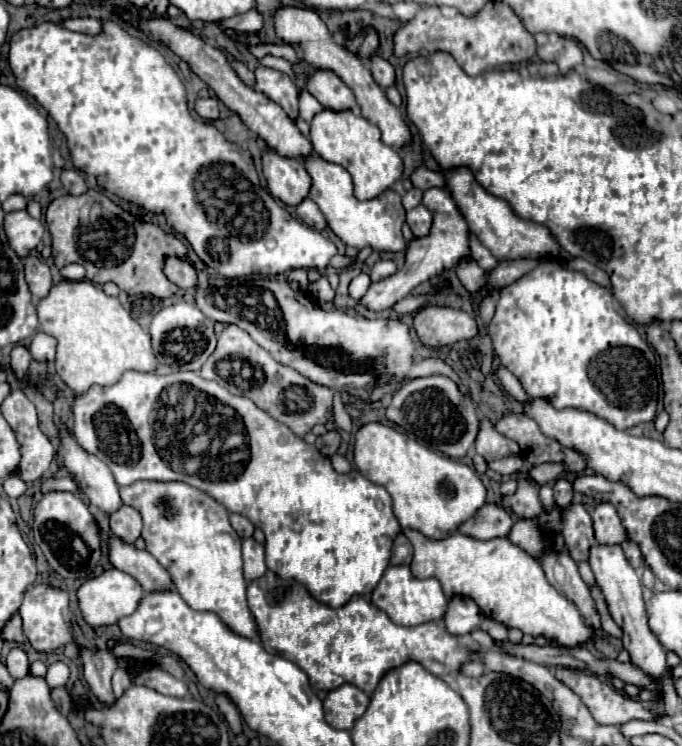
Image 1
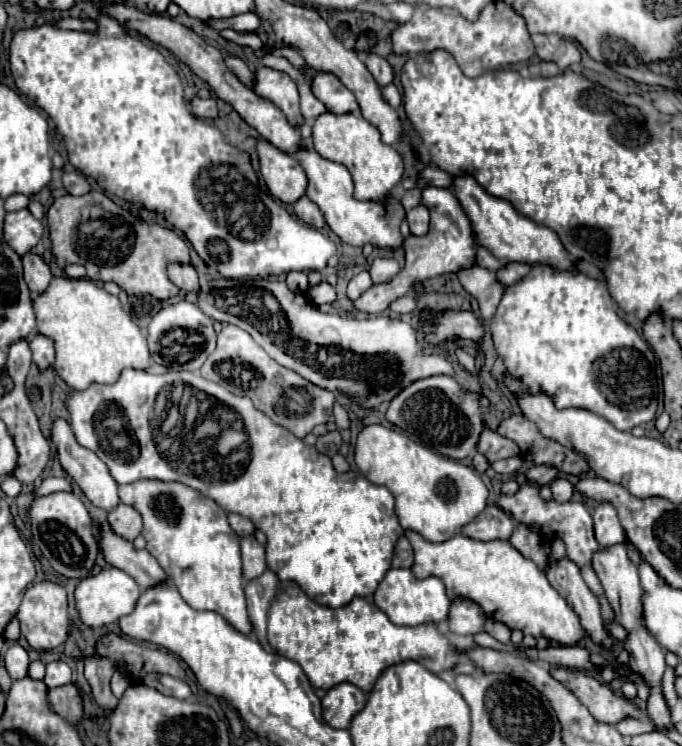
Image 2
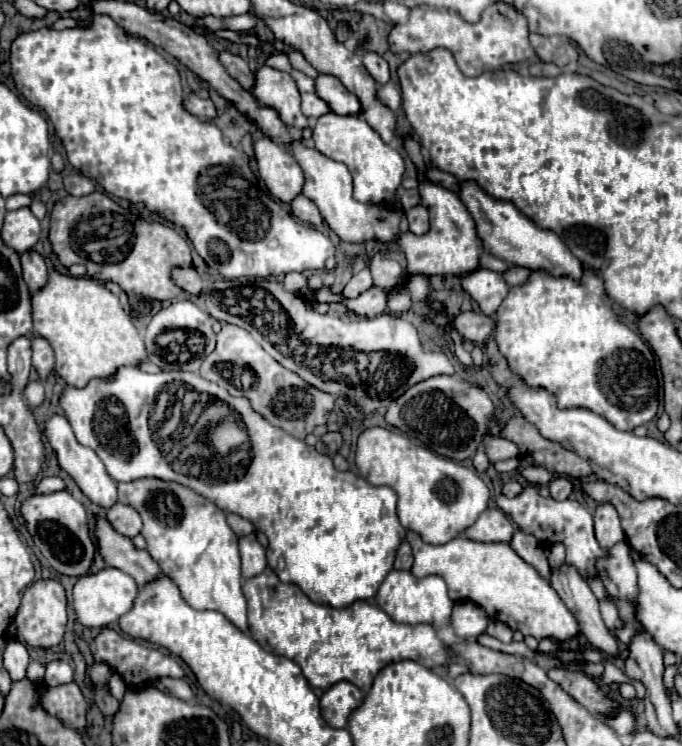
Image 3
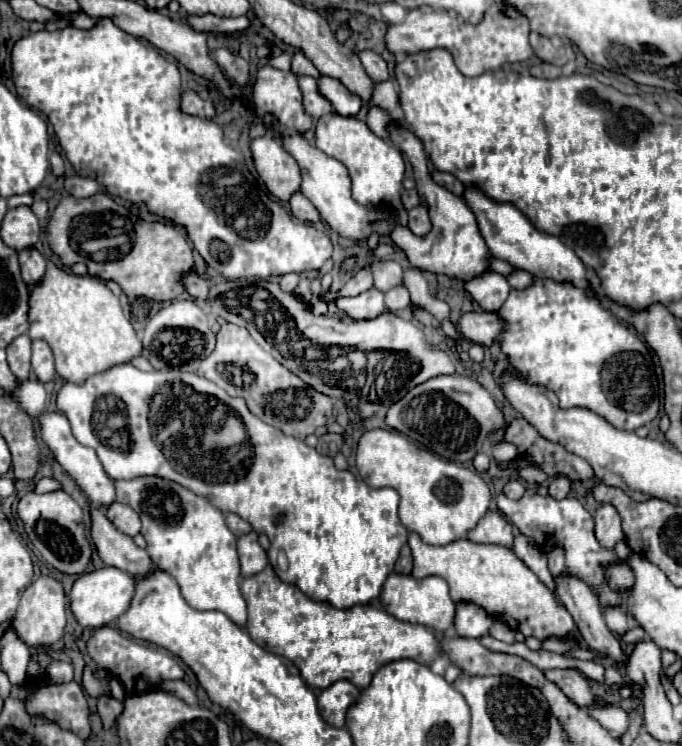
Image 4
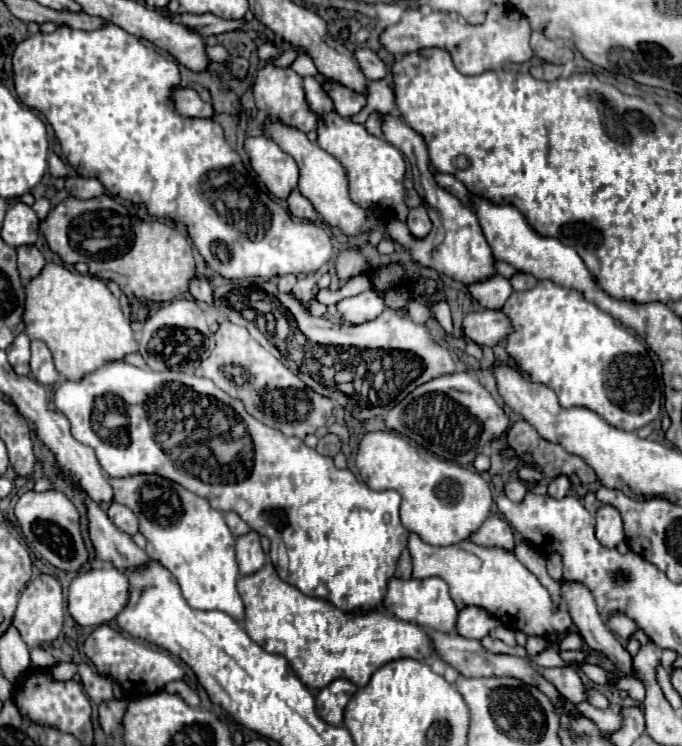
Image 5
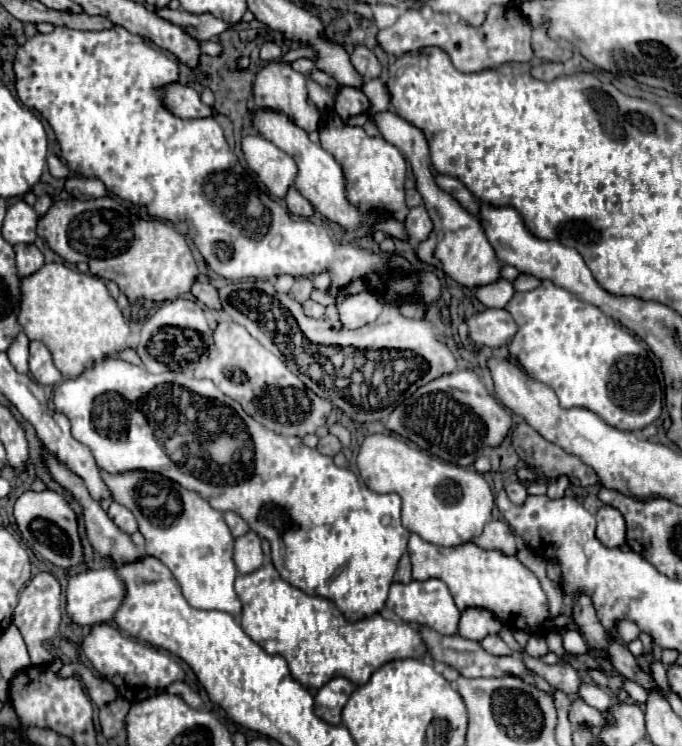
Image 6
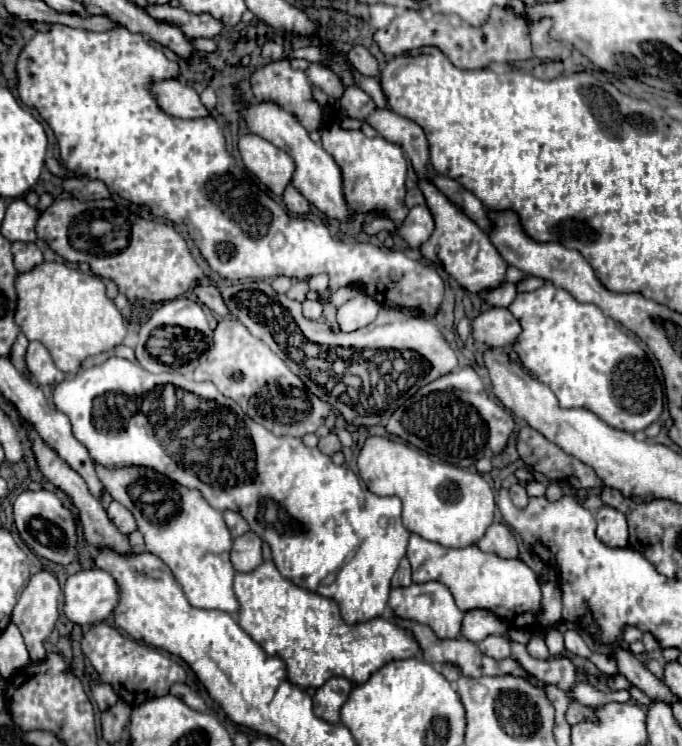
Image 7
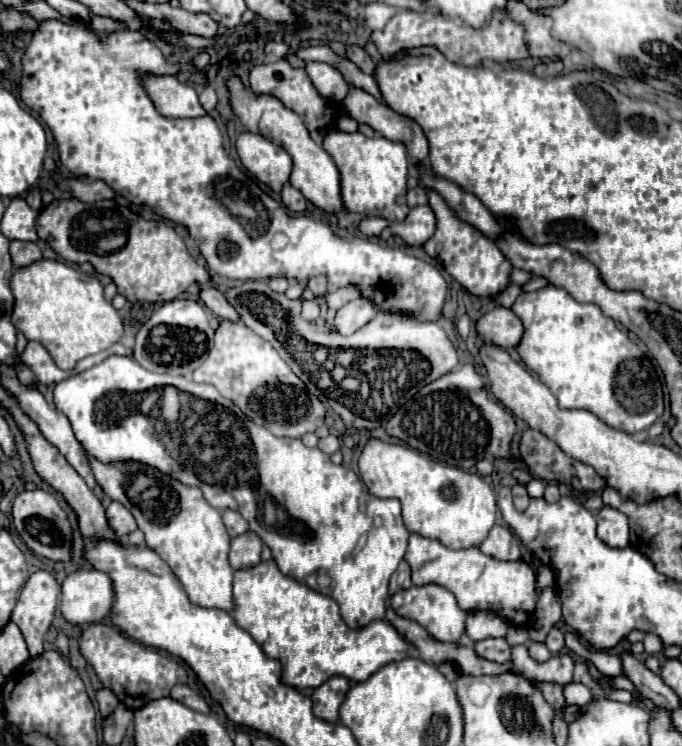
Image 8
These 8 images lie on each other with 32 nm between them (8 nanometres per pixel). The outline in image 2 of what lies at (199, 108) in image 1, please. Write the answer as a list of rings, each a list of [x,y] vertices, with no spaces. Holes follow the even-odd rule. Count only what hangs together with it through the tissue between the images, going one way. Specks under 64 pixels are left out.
[[[194,98],[192,100],[192,112],[198,116],[198,118],[204,118],[204,120],[214,120],[218,116],[218,106],[216,106],[216,100],[214,98],[208,98],[208,100],[202,100],[202,98]]]

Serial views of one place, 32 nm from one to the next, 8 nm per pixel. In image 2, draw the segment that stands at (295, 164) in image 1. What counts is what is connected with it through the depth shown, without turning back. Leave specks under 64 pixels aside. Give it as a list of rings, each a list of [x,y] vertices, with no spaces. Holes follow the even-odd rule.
[[[264,140],[258,144],[258,154],[260,172],[274,198],[284,204],[294,204],[306,194],[308,176],[292,154],[284,154]]]

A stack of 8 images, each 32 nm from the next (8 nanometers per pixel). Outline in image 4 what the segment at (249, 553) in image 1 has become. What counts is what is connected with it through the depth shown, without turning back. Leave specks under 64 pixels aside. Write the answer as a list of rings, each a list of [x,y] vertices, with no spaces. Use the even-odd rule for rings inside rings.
[[[250,532],[238,538],[238,556],[240,556],[240,568],[242,578],[250,578],[258,572],[262,572],[268,564],[264,548],[258,544],[258,534]]]

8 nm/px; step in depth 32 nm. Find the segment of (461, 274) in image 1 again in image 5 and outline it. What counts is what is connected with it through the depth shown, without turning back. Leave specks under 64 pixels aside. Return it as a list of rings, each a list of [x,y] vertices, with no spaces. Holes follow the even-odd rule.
[[[494,274],[484,282],[476,282],[472,286],[468,284],[468,292],[480,302],[480,306],[488,310],[500,310],[508,300],[508,296],[512,294],[512,286],[506,278],[502,278],[500,274]]]

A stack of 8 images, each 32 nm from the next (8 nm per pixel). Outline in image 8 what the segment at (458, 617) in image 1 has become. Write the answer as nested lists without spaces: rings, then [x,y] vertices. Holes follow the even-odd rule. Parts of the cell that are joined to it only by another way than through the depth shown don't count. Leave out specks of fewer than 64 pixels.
[[[470,612],[466,620],[466,634],[470,640],[478,642],[490,636],[506,636],[508,624],[504,618],[496,616],[494,612]]]

